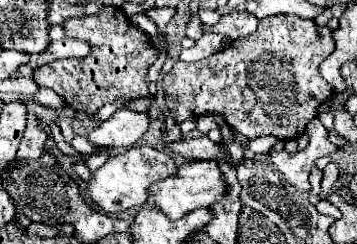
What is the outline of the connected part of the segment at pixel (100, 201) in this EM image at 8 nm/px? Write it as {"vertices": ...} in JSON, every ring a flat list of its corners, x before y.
{"vertices":[[133,146,123,154,109,158,101,168,91,172,91,180,87,182,87,196,93,204,97,204,105,214,117,214,123,210,139,208,147,200,147,188,161,178,173,174,177,166,173,164,169,154,163,154,155,148,147,146]]}

